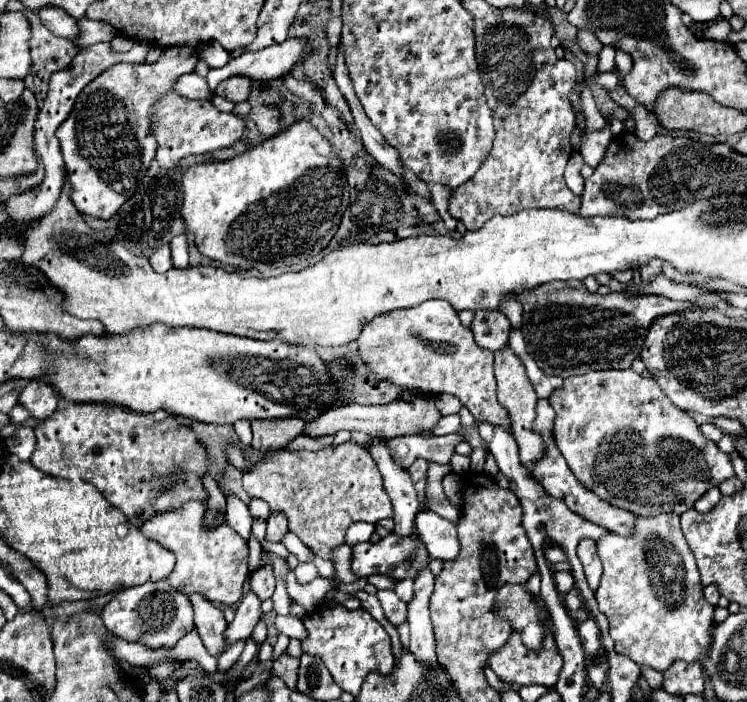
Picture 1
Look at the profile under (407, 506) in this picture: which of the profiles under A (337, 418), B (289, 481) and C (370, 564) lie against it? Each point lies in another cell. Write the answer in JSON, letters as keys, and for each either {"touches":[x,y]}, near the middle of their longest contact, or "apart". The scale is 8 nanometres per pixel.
{"A":{"touches":[379,435]},"B":{"touches":[382,481]},"C":{"touches":[403,535]}}

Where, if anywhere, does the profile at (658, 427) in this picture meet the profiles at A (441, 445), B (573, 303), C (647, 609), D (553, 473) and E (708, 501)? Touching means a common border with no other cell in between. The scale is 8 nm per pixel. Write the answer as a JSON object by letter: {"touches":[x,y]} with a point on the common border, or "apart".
{"A":"apart","B":{"touches":[597,369]},"C":{"touches":[658,512]},"D":{"touches":[574,473]},"E":{"touches":[703,493]}}

